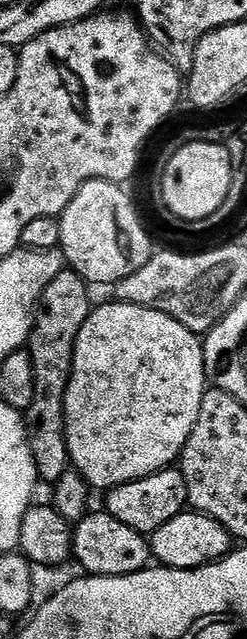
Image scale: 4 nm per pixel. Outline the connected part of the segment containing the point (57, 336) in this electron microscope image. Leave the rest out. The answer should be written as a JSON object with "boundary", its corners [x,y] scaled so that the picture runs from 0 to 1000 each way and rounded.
{"boundary":[[[263,423],[186,448],[162,462],[146,485],[146,505],[130,510],[130,524],[105,540],[121,560],[138,567],[138,629],[121,629],[109,645],[93,646],[113,696],[138,710],[146,734],[162,751],[235,753],[283,736],[275,693],[267,692],[267,660],[259,659],[259,631],[267,610],[300,567],[300,541],[348,498],[368,491],[381,471],[356,440],[312,426]]]}

